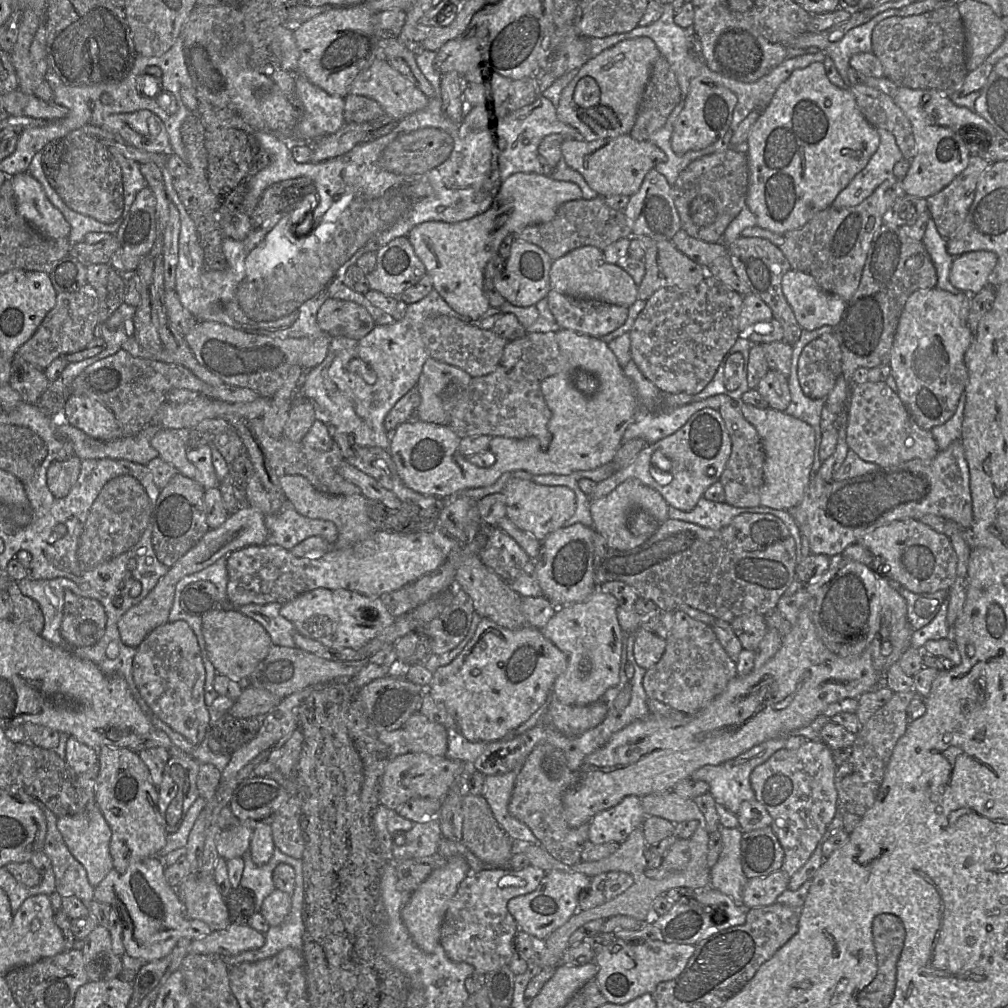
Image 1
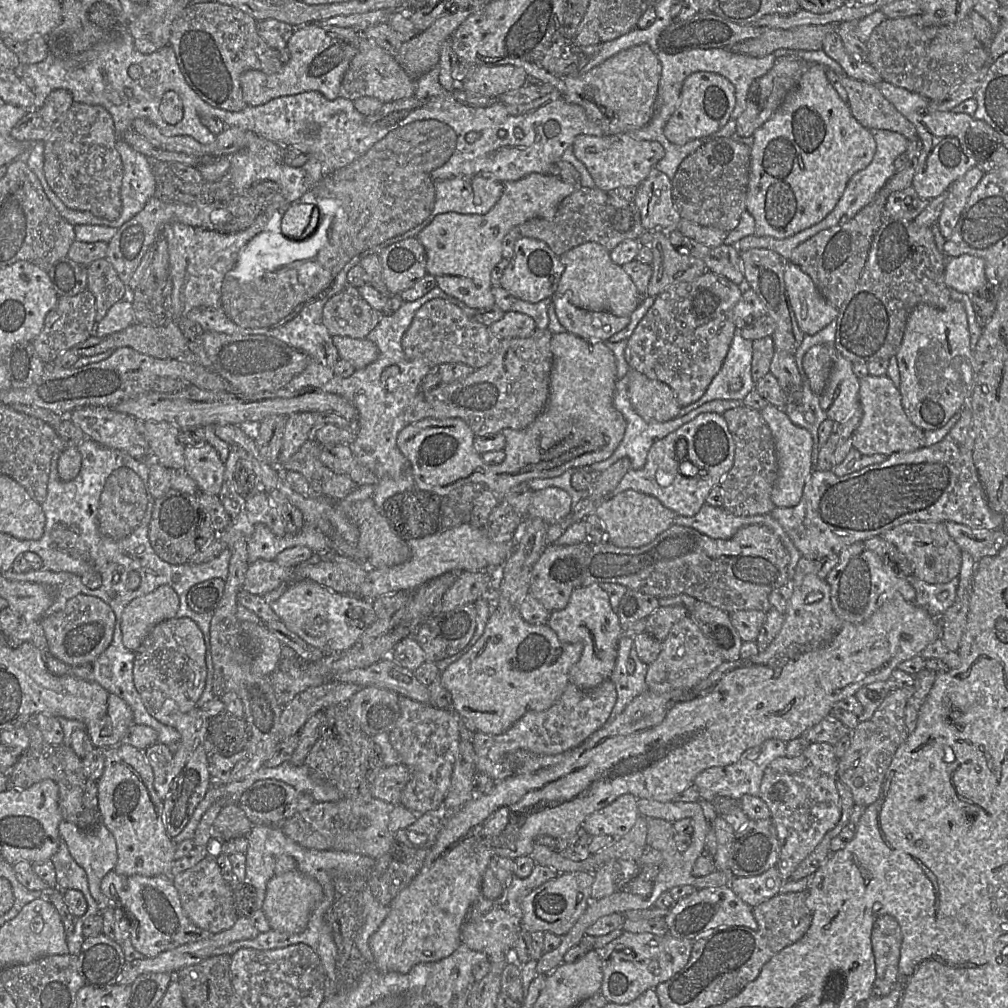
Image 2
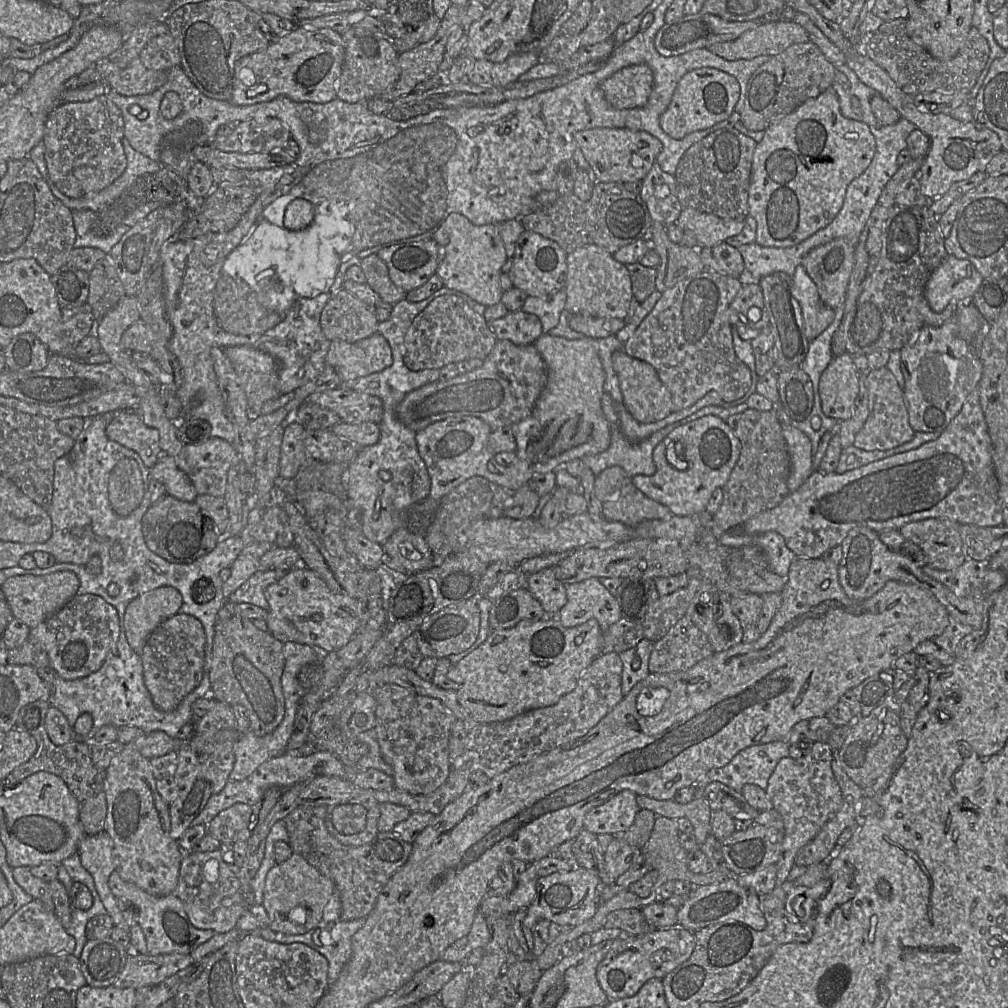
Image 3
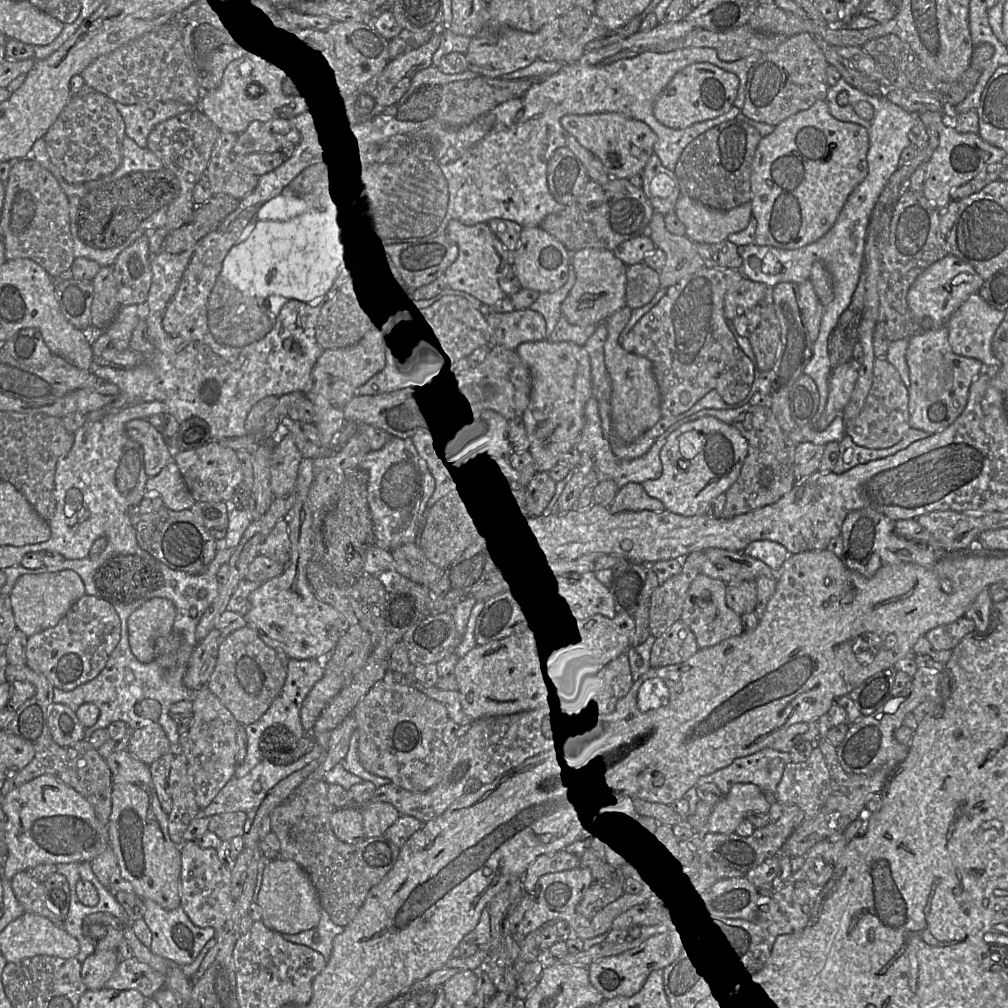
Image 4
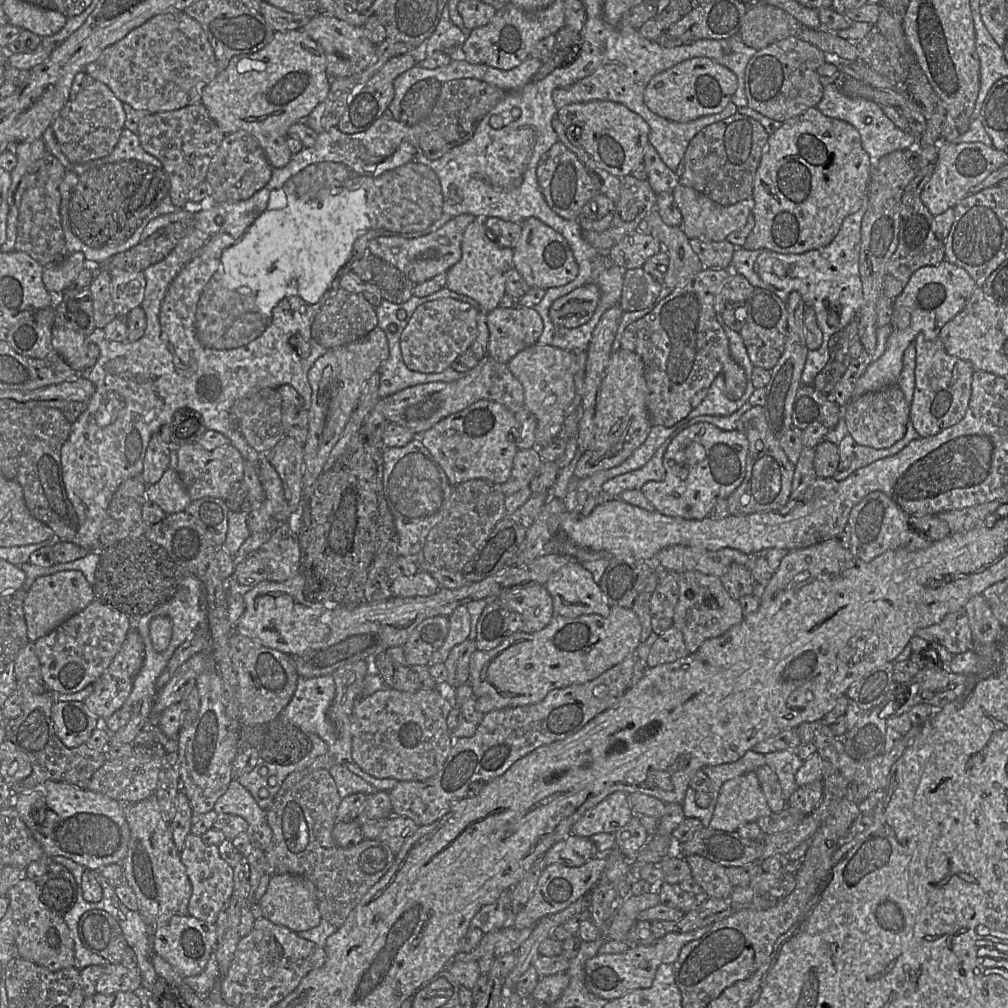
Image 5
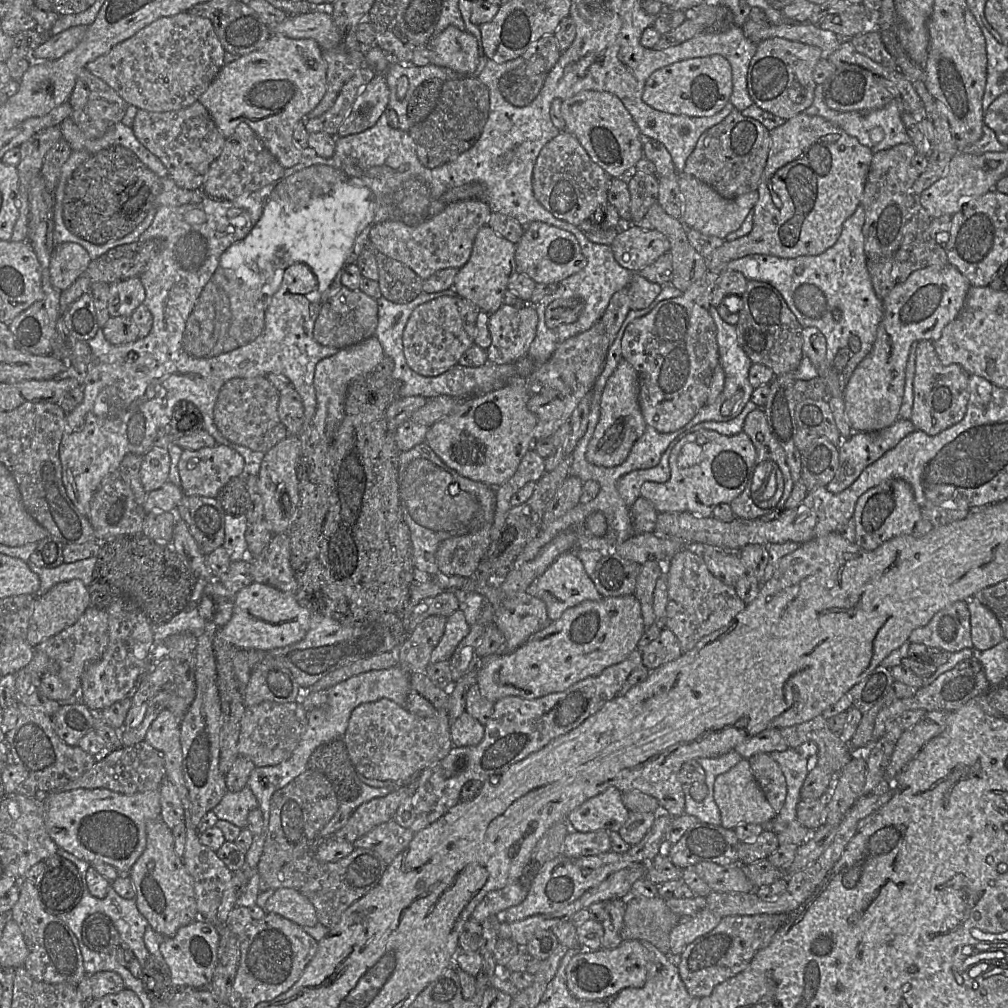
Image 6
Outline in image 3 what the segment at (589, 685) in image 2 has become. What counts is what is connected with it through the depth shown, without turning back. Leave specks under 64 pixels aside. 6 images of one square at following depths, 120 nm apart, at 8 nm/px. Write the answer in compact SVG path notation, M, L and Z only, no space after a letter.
M598 578L565 586L567 603L556 616L563 627L576 627L593 619L598 622L601 630L605 631L621 618L615 597Z

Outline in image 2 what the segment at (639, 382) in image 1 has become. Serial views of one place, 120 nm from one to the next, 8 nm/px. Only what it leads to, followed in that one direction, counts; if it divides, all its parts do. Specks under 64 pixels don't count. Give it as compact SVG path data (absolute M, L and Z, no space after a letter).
M625 375L621 379L617 380L613 395L613 405L614 407L623 415L625 421L626 421L626 428L625 433L623 436L623 439L613 452L613 454L608 457L606 460L602 462L597 462L591 465L591 472L594 474L599 474L600 472L606 470L611 465L613 465L616 461L618 461L621 458L629 458L631 462L631 468L634 470L642 469L646 463L648 452L651 448L651 446L658 440L664 438L669 433L675 431L682 425L690 422L694 418L696 418L699 414L705 413L705 412L715 412L718 414L723 414L725 411L743 406L743 400L723 400L723 399L717 399L712 400L709 402L704 403L703 405L699 406L698 408L690 411L689 413L678 416L674 419L671 419L666 422L649 422L646 421L643 417L641 417L632 407L629 395L628 395L628 376Z

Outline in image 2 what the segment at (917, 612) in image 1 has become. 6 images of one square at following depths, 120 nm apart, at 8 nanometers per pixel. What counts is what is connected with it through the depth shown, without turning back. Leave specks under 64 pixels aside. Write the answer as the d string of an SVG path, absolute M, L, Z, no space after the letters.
M911 574L905 577L916 591L914 604L923 608L932 617L941 617L956 599L959 578L944 584L929 584Z

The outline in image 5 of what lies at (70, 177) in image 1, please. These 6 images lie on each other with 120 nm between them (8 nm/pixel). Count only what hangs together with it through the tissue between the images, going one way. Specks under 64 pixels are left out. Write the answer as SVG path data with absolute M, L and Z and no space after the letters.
M87 74L84 87L55 117L51 128L61 151L73 164L91 162L109 155L124 129L126 115L122 102L104 83Z

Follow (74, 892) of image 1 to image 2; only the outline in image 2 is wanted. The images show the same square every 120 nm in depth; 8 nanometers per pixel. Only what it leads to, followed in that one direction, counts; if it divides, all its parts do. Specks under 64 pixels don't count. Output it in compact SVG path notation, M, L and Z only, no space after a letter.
M60 838L59 848L51 857L51 861L55 867L56 887L61 890L75 889L82 892L88 906L86 913L91 913L94 910L93 901L96 900L90 895L86 871L73 859L62 838Z

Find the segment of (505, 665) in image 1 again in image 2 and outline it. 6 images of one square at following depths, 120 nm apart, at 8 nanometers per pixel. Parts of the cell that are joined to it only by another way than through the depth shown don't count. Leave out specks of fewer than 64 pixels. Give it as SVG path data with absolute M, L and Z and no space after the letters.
M525 518L526 527L515 531L515 549L501 567L498 599L485 630L478 641L457 661L440 673L442 686L451 694L452 709L462 721L471 721L476 732L500 735L528 712L550 708L562 696L569 684L569 671L583 652L582 643L562 643L548 624L532 625L520 615L519 606L529 593L530 576L547 544L549 524L541 518Z

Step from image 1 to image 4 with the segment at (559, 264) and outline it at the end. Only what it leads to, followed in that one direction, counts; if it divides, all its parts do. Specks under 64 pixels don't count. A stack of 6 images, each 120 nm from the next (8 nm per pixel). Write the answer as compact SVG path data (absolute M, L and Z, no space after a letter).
M587 248L572 255L570 265L575 273L575 284L561 304L561 317L570 324L578 326L598 325L603 323L617 310L626 306L626 265L617 259L612 251Z

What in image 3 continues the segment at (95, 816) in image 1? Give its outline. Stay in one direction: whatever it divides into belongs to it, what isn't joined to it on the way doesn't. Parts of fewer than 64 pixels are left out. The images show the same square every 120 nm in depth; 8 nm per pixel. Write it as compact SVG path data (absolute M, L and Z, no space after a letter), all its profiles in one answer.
M106 830L85 835L79 842L76 854L80 857L82 866L94 879L97 893L113 921L114 926L124 932L130 932L119 909L117 898L111 892L108 880L112 872L119 866L119 858L114 854L114 842Z

